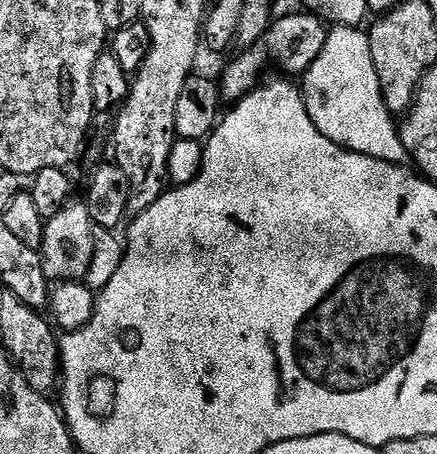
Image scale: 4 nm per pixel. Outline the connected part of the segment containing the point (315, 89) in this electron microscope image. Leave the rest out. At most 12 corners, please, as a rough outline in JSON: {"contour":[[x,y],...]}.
{"contour":[[333,26],[303,75],[305,111],[336,146],[407,155],[369,36]]}

